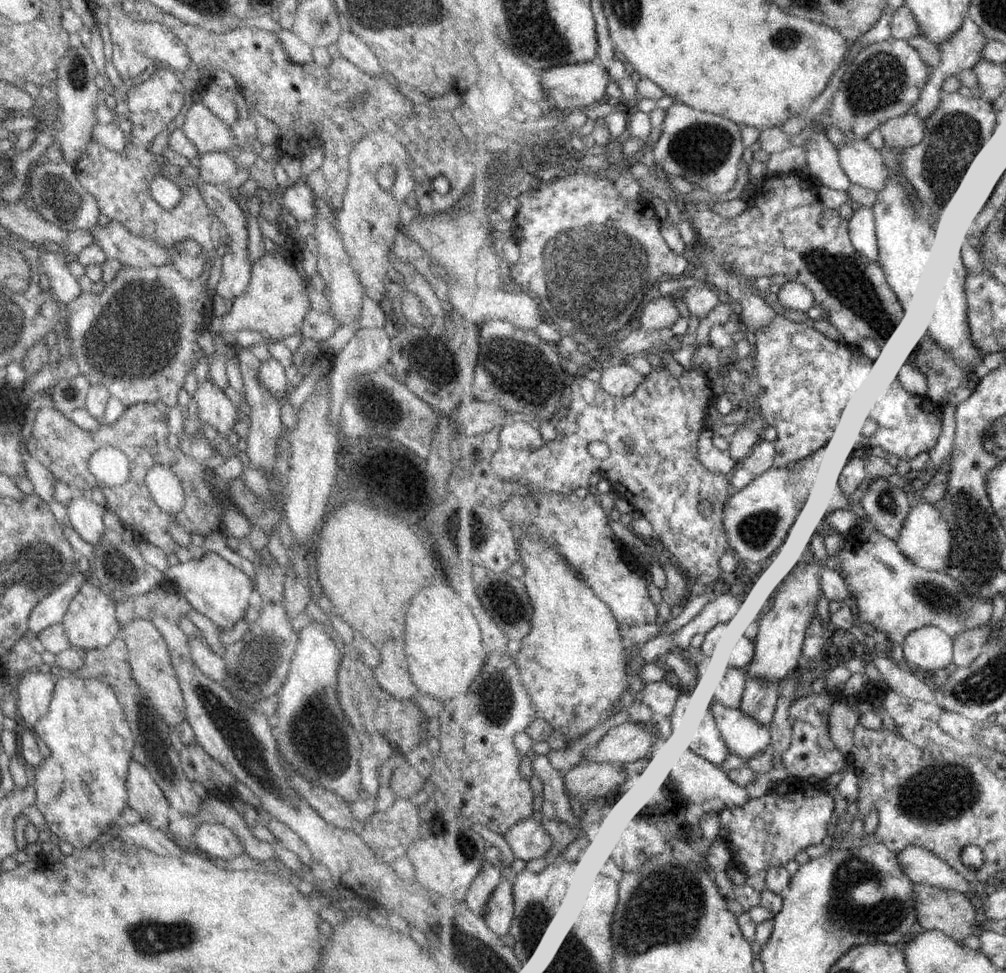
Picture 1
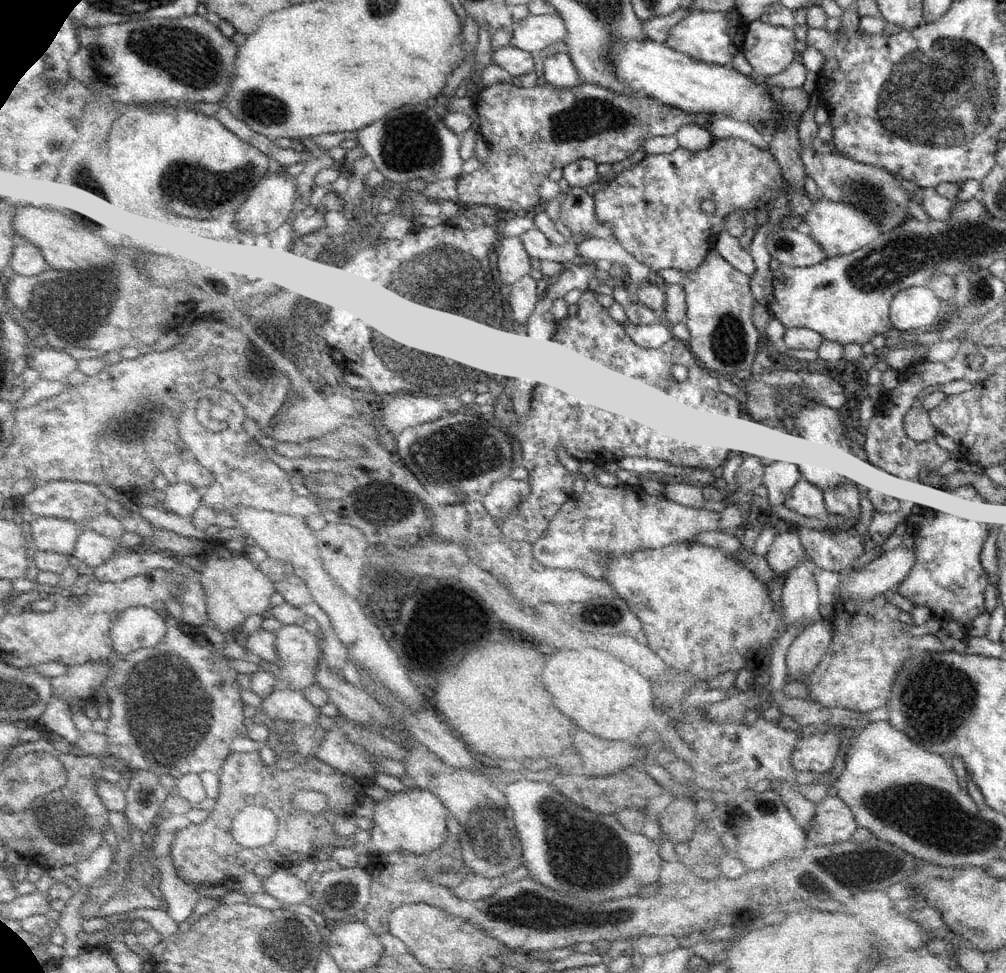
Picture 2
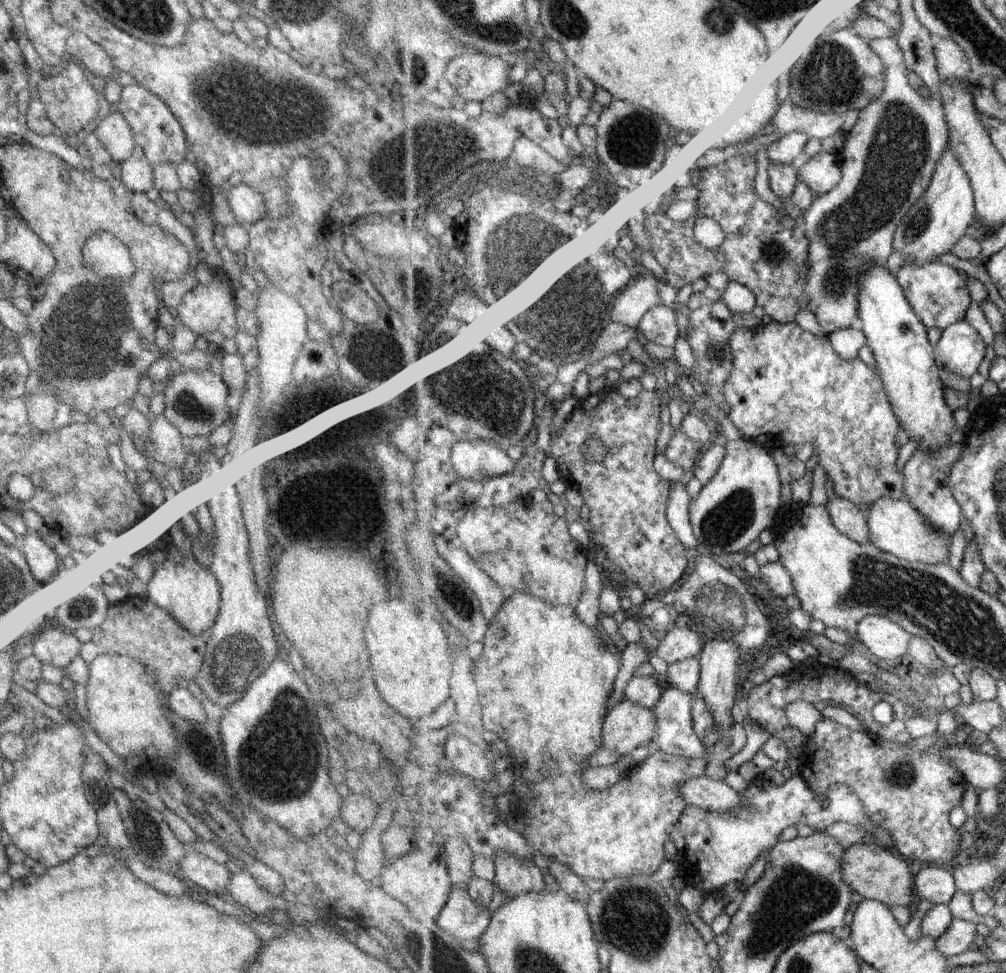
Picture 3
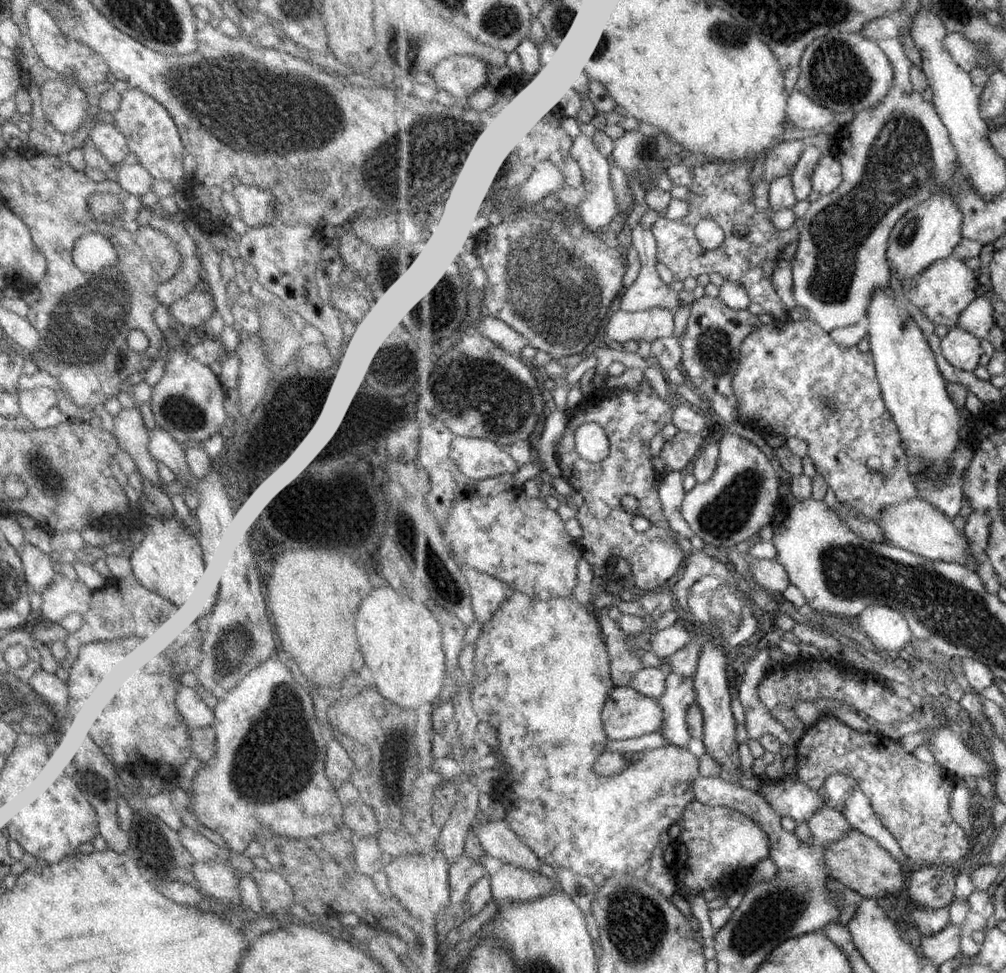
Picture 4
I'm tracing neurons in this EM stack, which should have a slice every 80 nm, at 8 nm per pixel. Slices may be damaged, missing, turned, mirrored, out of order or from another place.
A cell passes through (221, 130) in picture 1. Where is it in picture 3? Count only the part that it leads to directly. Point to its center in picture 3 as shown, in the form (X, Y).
(113, 133)

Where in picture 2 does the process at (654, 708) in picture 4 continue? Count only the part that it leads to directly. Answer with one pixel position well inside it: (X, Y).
(801, 597)

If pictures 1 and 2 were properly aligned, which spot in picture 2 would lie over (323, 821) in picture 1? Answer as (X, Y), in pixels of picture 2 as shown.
(653, 900)

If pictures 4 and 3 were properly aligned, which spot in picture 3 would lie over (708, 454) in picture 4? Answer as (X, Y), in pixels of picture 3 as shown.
(710, 461)

